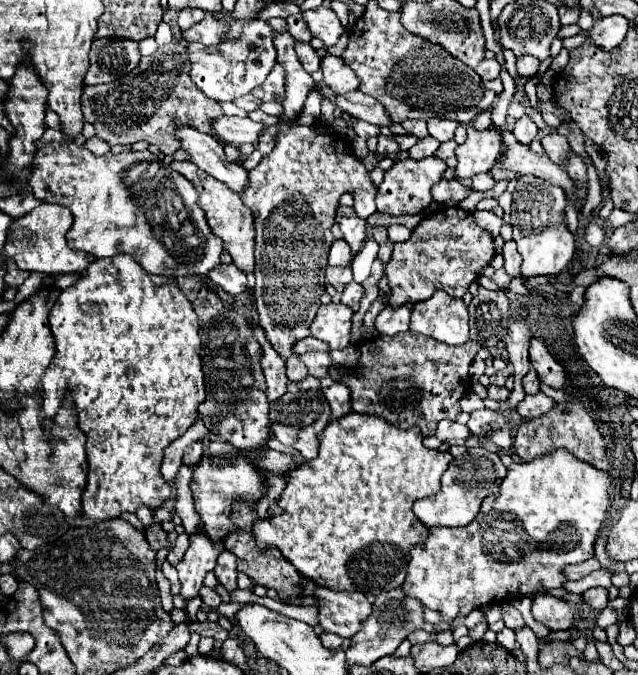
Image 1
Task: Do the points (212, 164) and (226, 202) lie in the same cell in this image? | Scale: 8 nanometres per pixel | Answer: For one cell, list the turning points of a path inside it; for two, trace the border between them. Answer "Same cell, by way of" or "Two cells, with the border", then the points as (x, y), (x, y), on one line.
Two cells, with the border (191, 160), (203, 172), (226, 185), (228, 189), (231, 189), (231, 192), (241, 196)

